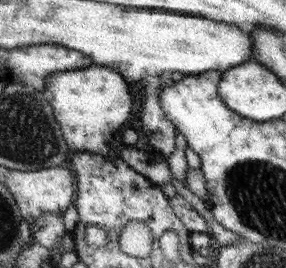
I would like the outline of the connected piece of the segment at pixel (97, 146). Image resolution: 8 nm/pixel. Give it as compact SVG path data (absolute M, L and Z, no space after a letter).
M95 63L88 68L50 73L45 76L42 92L55 110L68 148L104 156L121 125L131 117L135 99L131 85L120 72Z

